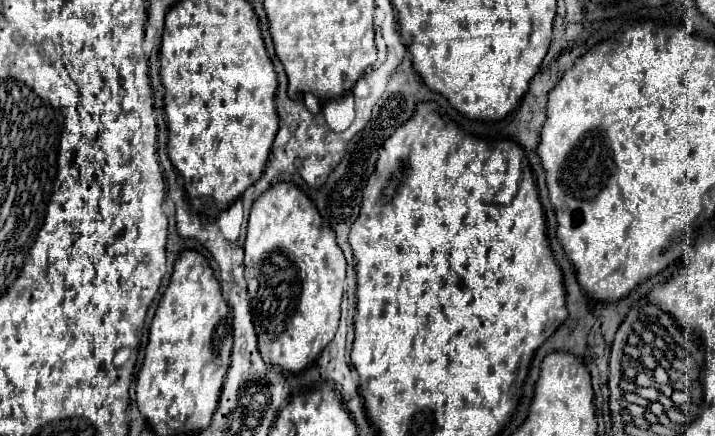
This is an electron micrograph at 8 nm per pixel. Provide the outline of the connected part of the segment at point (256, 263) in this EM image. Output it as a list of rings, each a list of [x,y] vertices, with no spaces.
[[[290,182],[270,186],[252,206],[246,234],[246,282],[250,298],[250,312],[258,336],[258,348],[272,370],[298,374],[310,368],[326,344],[334,338],[340,322],[342,284],[346,278],[346,260],[336,244],[336,236],[326,226],[310,202],[310,198]]]

